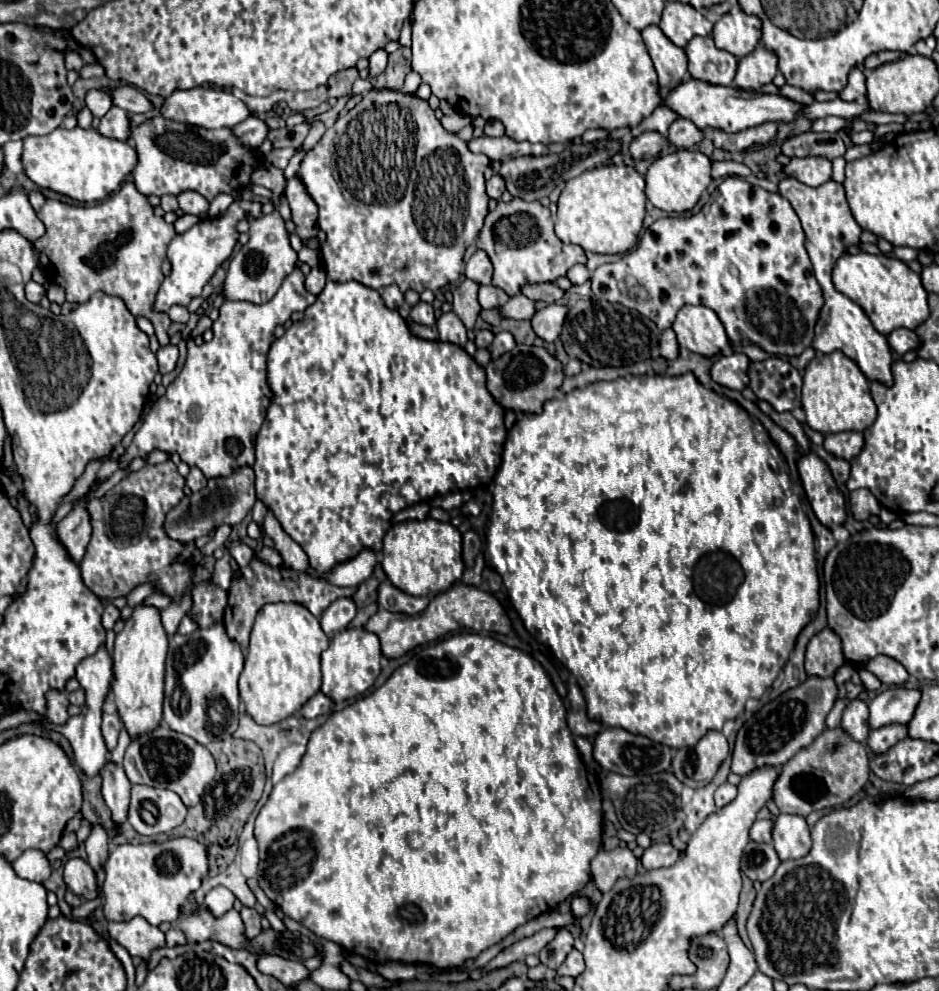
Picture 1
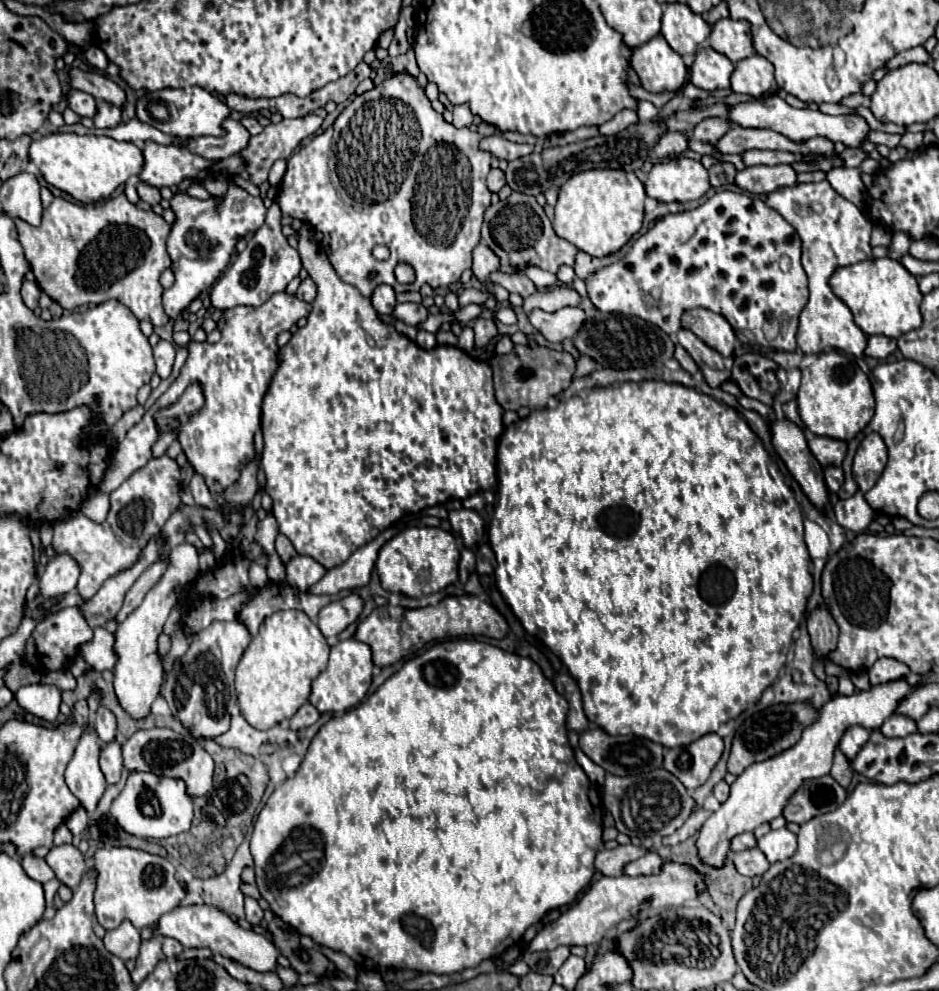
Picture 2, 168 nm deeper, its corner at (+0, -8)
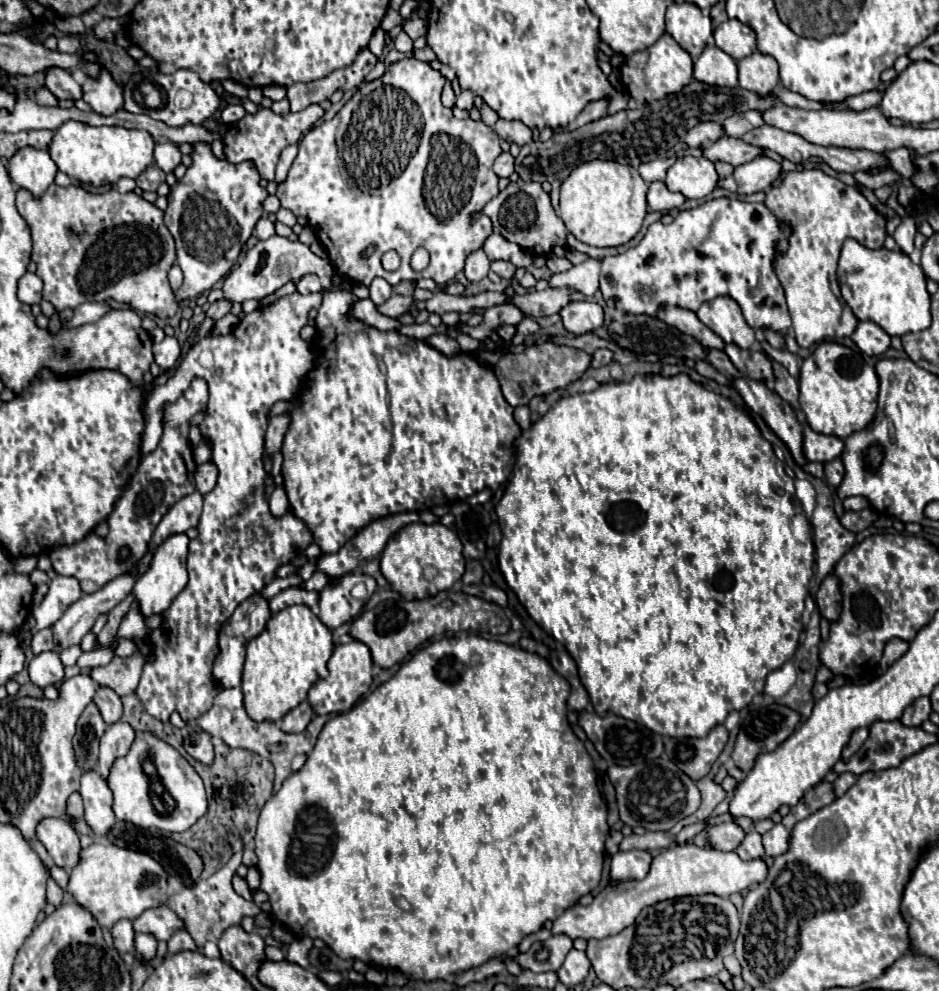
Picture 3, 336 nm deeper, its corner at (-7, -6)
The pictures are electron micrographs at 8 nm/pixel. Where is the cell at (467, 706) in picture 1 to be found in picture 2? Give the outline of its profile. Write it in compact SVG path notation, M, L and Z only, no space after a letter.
M471 638L447 639L443 642L437 642L433 646L429 646L427 650L423 650L421 654L409 658L403 668L399 672L395 672L393 676L389 676L367 700L363 700L359 706L355 706L353 710L345 712L343 716L333 716L327 724L323 724L319 728L319 732L315 734L315 738L309 744L309 750L305 754L305 760L301 762L299 770L295 772L295 776L287 778L281 786L277 786L273 790L273 794L269 796L267 804L263 806L263 810L259 812L255 824L253 824L253 834L251 834L251 854L253 854L253 862L255 862L255 876L257 876L257 888L261 892L261 896L269 902L271 910L289 926L293 926L299 934L309 936L313 942L331 948L335 952L343 952L347 954L359 968L363 968L365 972L369 970L381 970L381 968L399 968L399 970L417 970L417 972L433 972L433 974L457 974L465 968L473 968L477 964L481 964L487 958L497 958L501 956L509 946L513 946L515 942L519 942L525 934L525 930L533 924L537 924L543 914L567 906L571 902L575 902L581 892L591 884L593 878L593 860L597 850L601 848L603 840L601 840L601 802L597 798L597 794L593 794L591 782L587 778L587 774L583 772L583 768L577 764L575 756L573 756L573 748L569 746L567 740L567 728L565 728L565 714L567 714L567 700L557 694L557 690L553 688L553 684L549 682L546 676L541 672L541 668L531 660L531 658L523 658L519 654L511 654L505 652L497 646Z

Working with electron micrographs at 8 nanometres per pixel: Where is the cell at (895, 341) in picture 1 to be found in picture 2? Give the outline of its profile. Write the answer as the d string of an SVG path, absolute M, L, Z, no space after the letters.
M869 336L865 356L871 358L887 358L897 348L897 342L887 336Z

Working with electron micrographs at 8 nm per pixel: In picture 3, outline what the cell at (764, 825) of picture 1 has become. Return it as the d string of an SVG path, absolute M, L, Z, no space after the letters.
M734 822L714 824L708 828L710 846L716 850L722 850L722 852L734 852L740 846L740 842L744 840L744 836L746 836L746 832Z

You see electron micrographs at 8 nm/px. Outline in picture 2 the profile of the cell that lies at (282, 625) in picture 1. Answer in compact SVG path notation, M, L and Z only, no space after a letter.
M281 610L265 618L257 636L243 652L235 674L243 718L251 726L257 726L257 730L267 730L283 718L291 718L309 700L311 682L325 670L327 658L329 644L305 612Z

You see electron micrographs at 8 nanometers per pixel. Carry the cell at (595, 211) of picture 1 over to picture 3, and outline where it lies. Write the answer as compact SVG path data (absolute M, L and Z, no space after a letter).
M592 160L592 162L584 162L578 168L574 168L570 172L570 176L562 182L560 188L560 218L566 224L566 228L584 244L588 246L598 246L598 248L606 248L606 246L622 246L628 240L632 240L644 218L648 212L648 202L646 202L646 194L648 194L648 184L642 180L640 172L628 164L616 164L612 160Z

